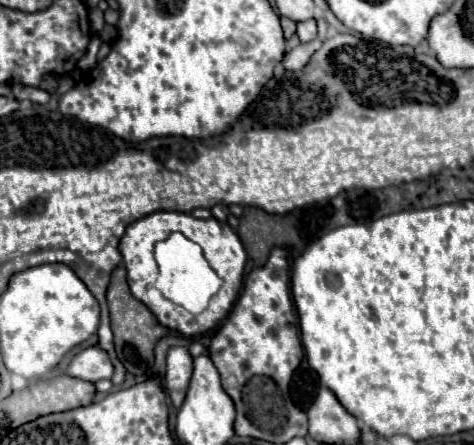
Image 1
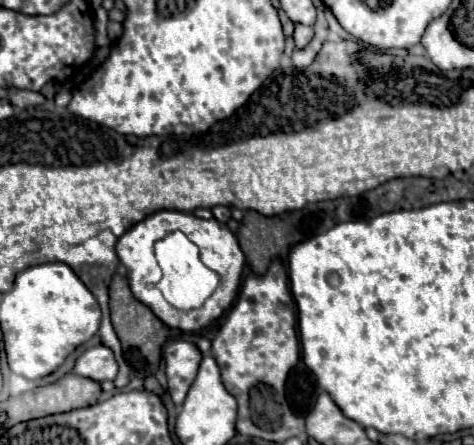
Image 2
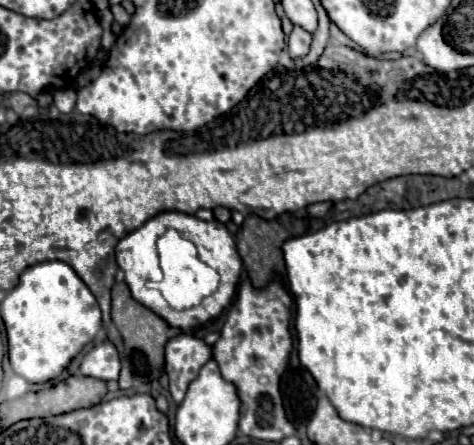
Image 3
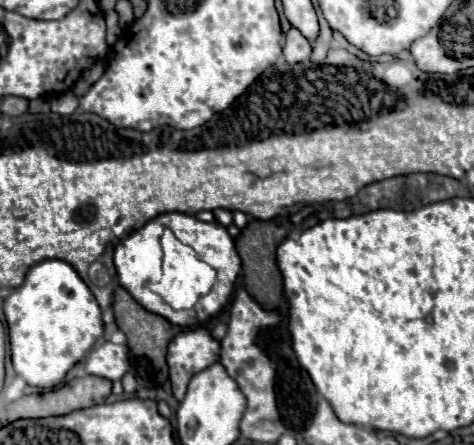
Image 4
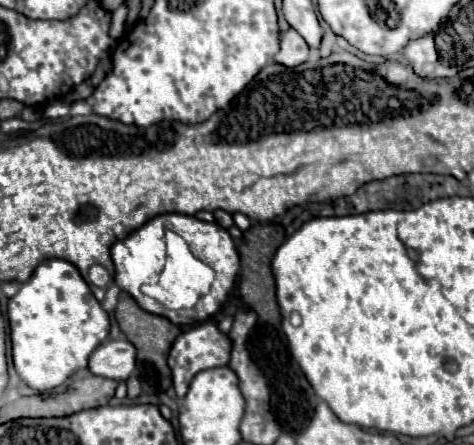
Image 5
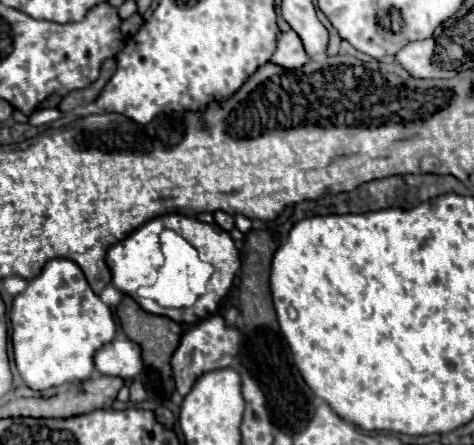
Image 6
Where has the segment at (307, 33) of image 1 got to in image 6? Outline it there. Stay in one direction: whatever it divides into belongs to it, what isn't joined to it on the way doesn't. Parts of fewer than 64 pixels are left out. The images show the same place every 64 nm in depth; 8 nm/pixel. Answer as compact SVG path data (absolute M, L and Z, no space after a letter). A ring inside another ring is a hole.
M292 30L282 32L278 38L278 48L272 54L270 62L284 68L302 68L308 62L308 54L300 44L300 36L296 36L296 32Z

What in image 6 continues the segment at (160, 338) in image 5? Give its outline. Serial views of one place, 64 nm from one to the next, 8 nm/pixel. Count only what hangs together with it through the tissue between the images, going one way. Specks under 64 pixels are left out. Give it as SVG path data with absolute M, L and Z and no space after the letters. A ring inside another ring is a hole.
M124 296L120 306L118 306L118 318L120 318L120 326L126 332L126 336L140 344L142 350L142 360L144 360L144 370L140 374L142 384L148 390L148 396L152 398L166 398L170 396L170 392L174 390L174 378L172 378L172 368L170 368L170 356L176 350L180 336L182 336L182 326L166 316L156 316L150 312L144 312L134 298Z

